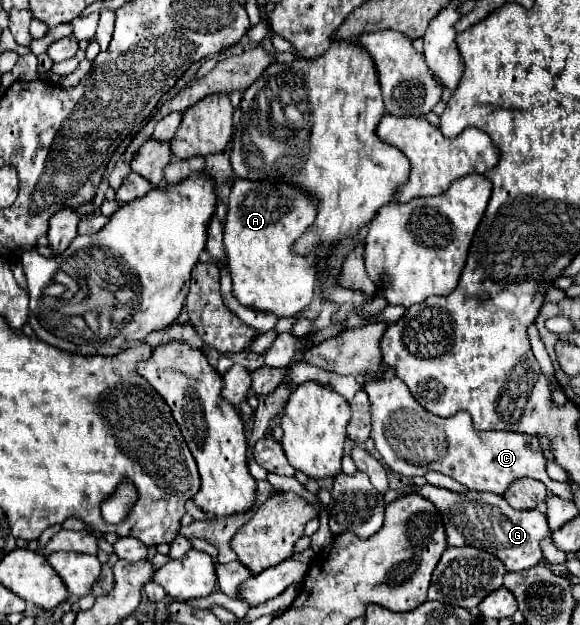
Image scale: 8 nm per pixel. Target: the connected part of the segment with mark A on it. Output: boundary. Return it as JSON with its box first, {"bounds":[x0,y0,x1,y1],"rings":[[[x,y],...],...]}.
{"bounds":[224,180,316,318],"rings":[[[252,180],[234,182],[224,222],[224,248],[232,276],[232,294],[242,306],[290,318],[312,302],[316,288],[314,258],[296,256],[290,248],[314,222],[314,216],[314,202],[294,186]]]}

